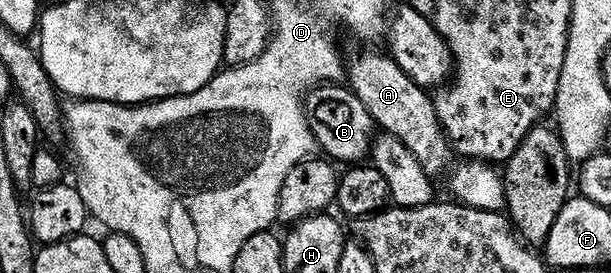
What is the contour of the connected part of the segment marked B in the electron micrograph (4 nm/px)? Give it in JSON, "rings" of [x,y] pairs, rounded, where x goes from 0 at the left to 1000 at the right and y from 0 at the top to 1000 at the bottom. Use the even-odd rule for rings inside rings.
{"rings":[[[535,308],[511,326],[498,355],[494,421],[507,469],[514,524],[525,535],[534,575],[543,590],[565,593],[563,601],[584,601],[602,575],[617,458],[579,337],[566,319],[548,319],[555,315]]]}

